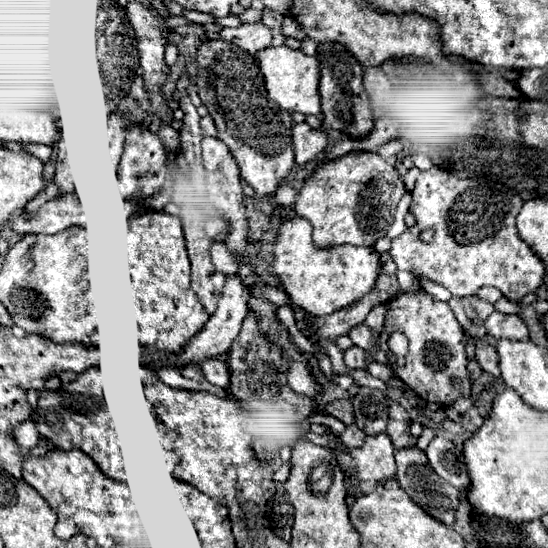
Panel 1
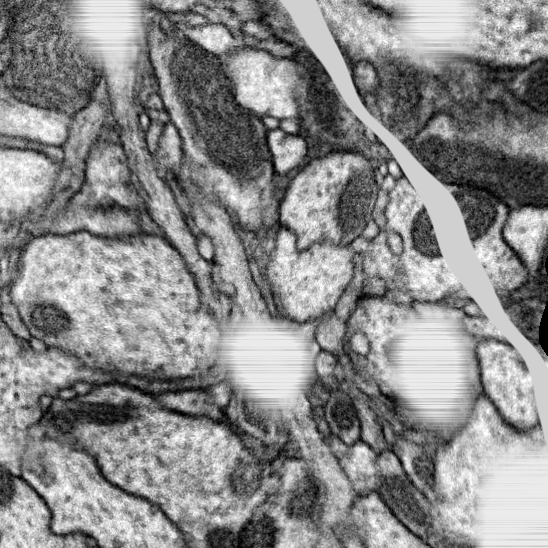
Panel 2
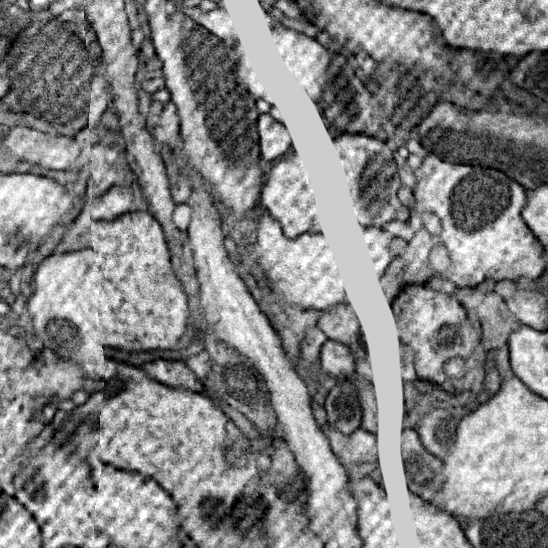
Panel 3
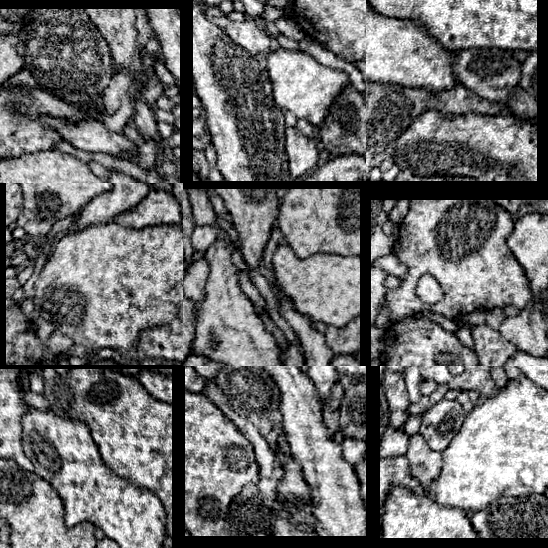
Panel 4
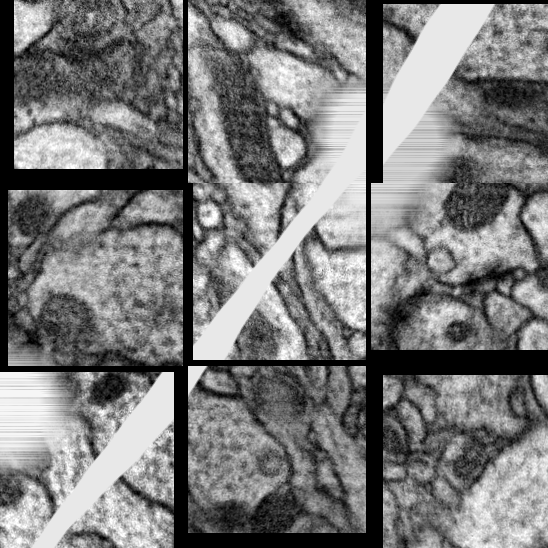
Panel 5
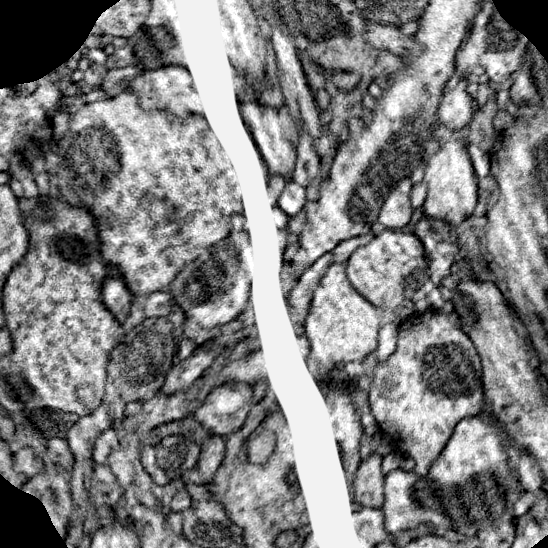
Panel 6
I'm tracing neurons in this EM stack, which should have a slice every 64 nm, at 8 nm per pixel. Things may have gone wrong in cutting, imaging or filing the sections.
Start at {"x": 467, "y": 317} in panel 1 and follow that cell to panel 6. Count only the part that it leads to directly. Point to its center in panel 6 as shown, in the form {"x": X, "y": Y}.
{"x": 369, "y": 486}

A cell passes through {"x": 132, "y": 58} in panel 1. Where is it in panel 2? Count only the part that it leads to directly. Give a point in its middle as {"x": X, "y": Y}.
{"x": 53, "y": 57}

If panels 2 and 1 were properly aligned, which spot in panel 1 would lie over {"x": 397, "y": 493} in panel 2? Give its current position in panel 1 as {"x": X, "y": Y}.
{"x": 417, "y": 481}

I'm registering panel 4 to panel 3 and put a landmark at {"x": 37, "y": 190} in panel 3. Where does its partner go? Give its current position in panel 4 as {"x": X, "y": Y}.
{"x": 61, "y": 168}

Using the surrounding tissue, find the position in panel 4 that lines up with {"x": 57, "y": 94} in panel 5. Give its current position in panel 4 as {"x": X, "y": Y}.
{"x": 42, "y": 125}

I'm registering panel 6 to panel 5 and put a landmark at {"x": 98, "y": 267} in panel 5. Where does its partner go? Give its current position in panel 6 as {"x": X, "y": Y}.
{"x": 164, "y": 138}

